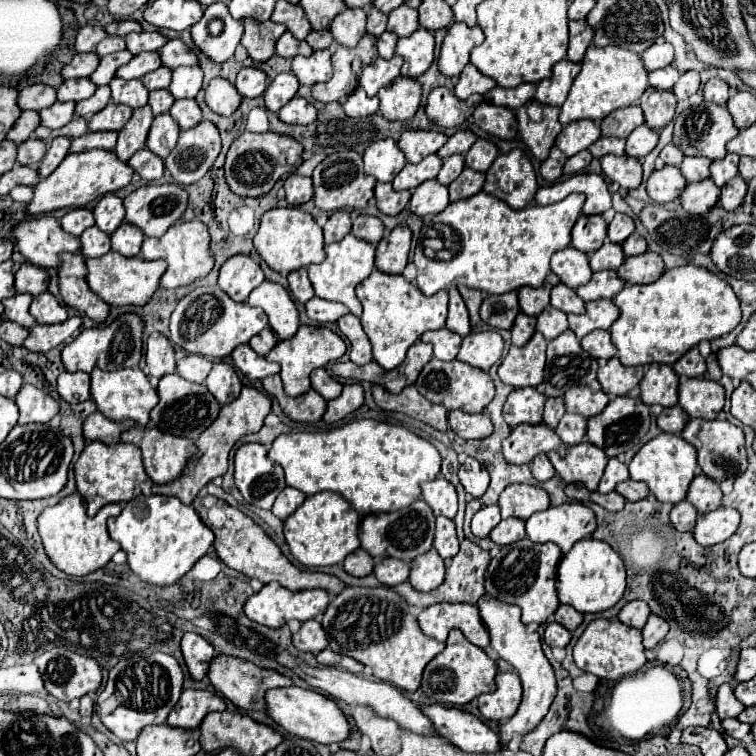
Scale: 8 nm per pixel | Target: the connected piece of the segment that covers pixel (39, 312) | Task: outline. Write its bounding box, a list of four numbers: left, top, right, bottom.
[29,293,69,325]

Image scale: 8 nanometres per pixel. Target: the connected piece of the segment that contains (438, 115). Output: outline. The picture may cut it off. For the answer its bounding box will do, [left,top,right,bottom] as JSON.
[427,87,483,127]

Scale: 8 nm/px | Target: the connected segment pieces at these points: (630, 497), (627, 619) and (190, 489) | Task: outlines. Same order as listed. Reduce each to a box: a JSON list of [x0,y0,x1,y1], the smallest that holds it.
[[615,479,649,501],[619,601,651,629],[153,387,271,505]]

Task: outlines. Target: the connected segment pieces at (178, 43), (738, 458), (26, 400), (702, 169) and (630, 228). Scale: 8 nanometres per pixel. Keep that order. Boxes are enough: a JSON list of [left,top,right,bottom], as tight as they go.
[[159,39,199,69],[681,419,747,481],[15,385,59,425],[681,157,711,181],[607,213,635,243]]

